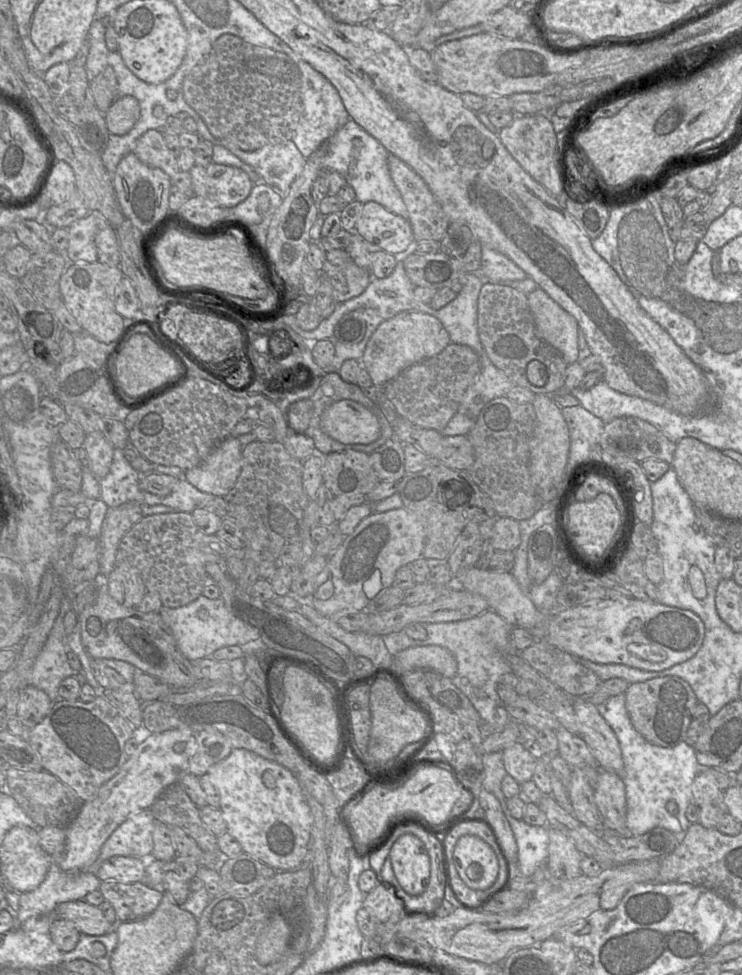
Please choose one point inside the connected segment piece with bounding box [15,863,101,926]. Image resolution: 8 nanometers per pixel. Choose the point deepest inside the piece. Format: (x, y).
(58, 886)

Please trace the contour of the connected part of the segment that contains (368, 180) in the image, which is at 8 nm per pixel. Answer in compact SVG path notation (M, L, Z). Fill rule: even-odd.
M349 119L319 148L319 151L323 153L323 169L340 173L355 190L356 200L362 203L375 201L399 216L408 217L401 193L389 172L390 153L355 121Z

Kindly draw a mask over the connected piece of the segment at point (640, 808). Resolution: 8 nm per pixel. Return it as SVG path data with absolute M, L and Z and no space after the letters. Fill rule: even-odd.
M625 694L613 696L596 707L613 729L621 748L624 768L620 777L626 789L628 834L639 836L656 827L675 834L687 832L690 822L686 818L686 810L693 803L692 784L701 769L694 747L685 741L670 748L661 747L644 739L629 718ZM669 801L678 805L676 816L670 815L666 810Z

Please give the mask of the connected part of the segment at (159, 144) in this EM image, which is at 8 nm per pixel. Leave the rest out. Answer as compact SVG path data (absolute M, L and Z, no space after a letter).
M150 129L142 134L135 142L133 153L144 164L161 169L169 177L181 171L160 130Z

